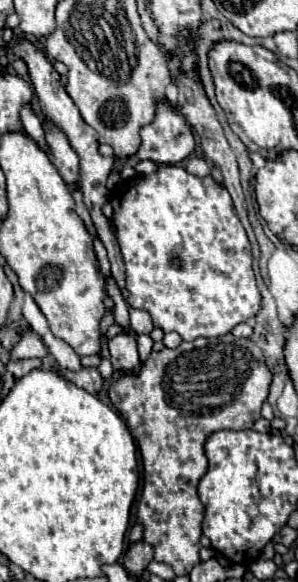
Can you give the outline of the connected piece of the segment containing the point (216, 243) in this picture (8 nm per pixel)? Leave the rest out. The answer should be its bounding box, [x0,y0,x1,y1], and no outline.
[109,165,261,341]

